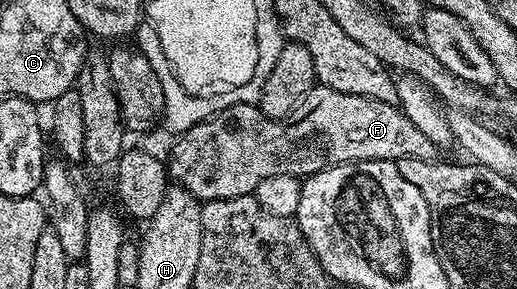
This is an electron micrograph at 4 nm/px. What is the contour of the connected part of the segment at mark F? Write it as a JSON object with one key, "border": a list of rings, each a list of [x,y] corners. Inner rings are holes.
{"border":[[[312,87],[303,100],[285,119],[265,117],[263,110],[254,103],[238,103],[221,109],[203,122],[193,125],[193,129],[182,132],[171,147],[171,159],[166,160],[170,178],[178,186],[184,187],[192,197],[200,201],[213,199],[235,199],[250,195],[265,181],[265,177],[293,175],[306,177],[315,175],[342,163],[360,163],[374,159],[401,161],[405,157],[432,159],[437,149],[409,117],[396,104],[377,101],[369,97],[357,97],[353,93],[337,93],[337,89]]]}

